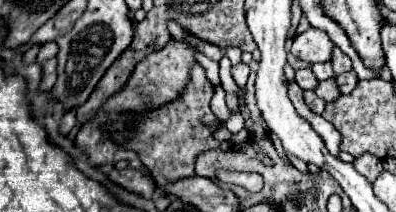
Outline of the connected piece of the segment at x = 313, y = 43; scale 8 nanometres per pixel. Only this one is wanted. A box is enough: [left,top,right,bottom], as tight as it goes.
[291,29,333,63]

